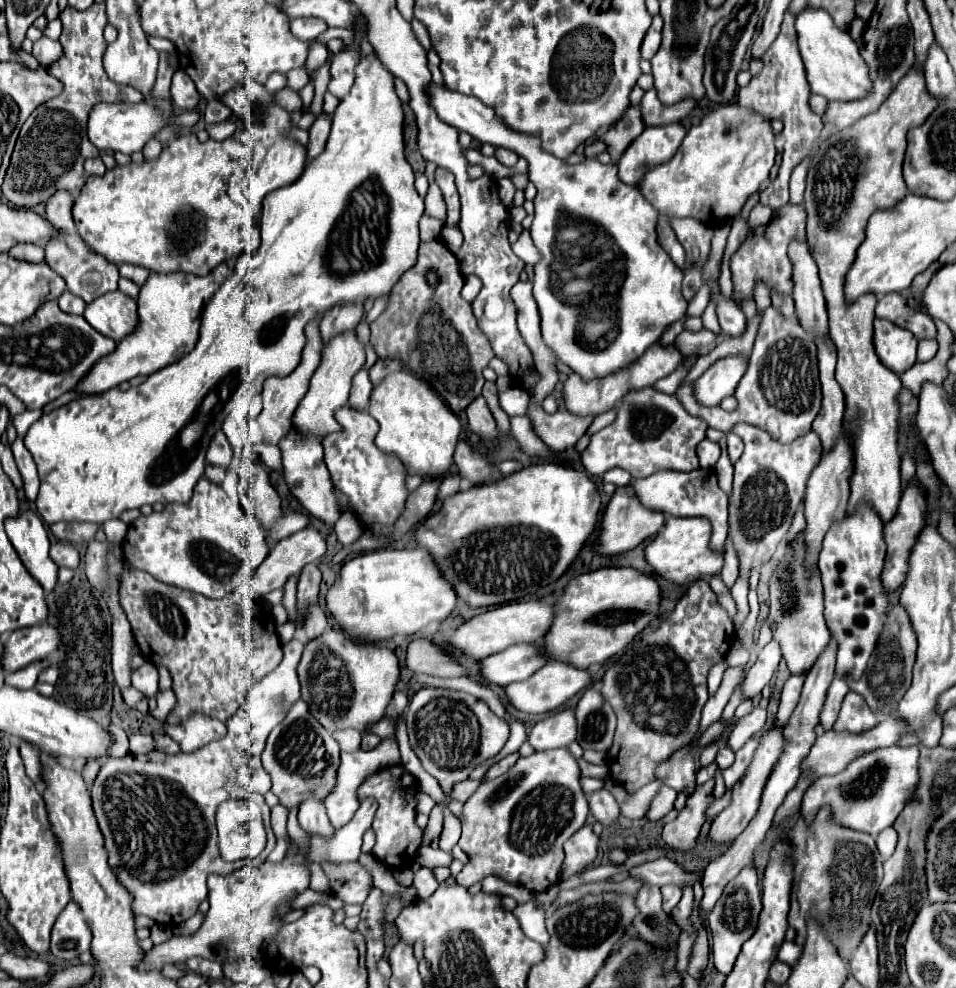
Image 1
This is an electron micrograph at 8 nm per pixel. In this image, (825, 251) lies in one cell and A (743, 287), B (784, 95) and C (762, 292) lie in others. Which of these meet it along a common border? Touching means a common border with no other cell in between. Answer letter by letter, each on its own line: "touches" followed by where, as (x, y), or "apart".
A: touches (806, 221)
B: touches (817, 149)
C: apart

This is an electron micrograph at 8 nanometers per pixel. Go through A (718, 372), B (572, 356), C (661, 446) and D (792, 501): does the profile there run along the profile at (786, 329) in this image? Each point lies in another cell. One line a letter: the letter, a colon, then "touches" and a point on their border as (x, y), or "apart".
A: touches (699, 400)
B: apart
C: touches (689, 412)
D: touches (769, 432)

